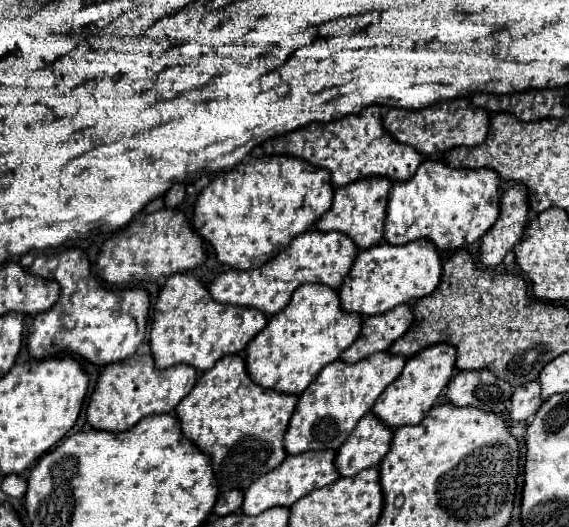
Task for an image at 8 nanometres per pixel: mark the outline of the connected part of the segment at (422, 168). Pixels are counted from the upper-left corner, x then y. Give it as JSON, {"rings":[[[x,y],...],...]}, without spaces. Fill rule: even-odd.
{"rings":[[[424,160],[410,180],[392,184],[386,206],[384,240],[398,246],[426,238],[438,252],[460,250],[482,238],[494,220],[498,220],[498,186],[500,180],[490,168],[450,168],[440,160]]]}

